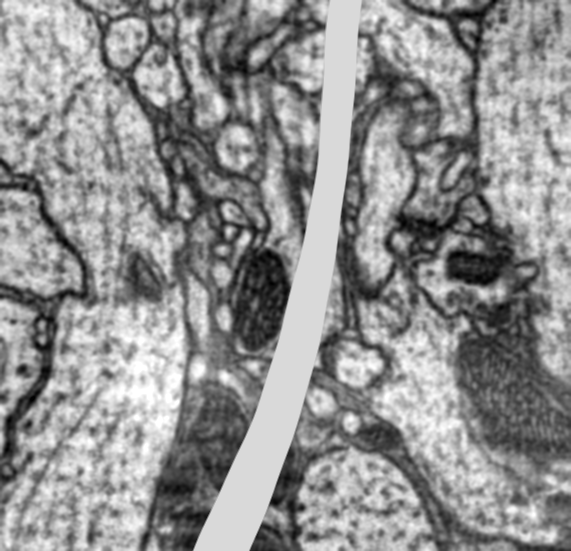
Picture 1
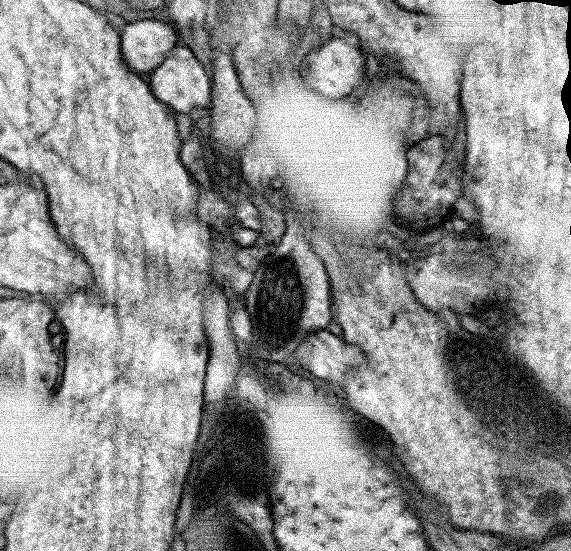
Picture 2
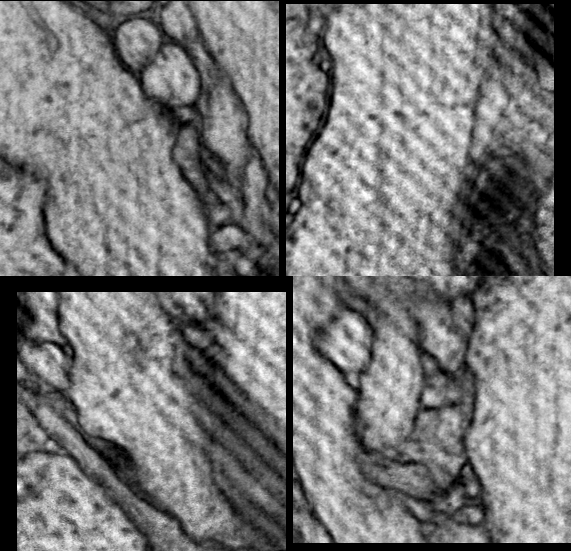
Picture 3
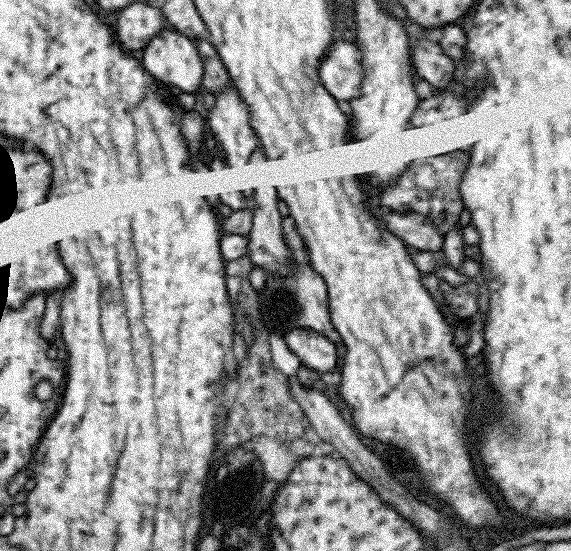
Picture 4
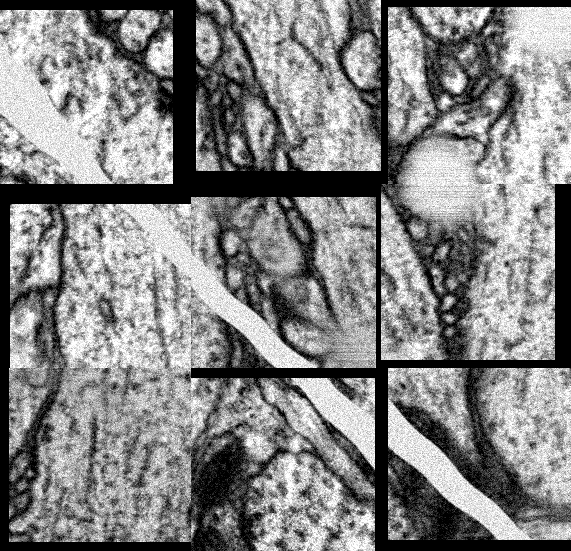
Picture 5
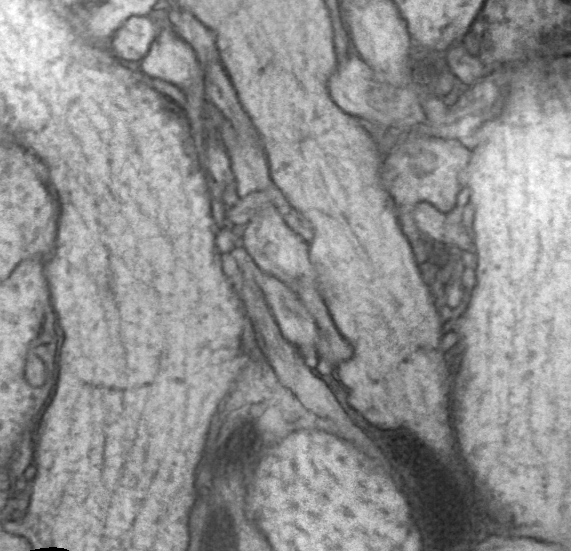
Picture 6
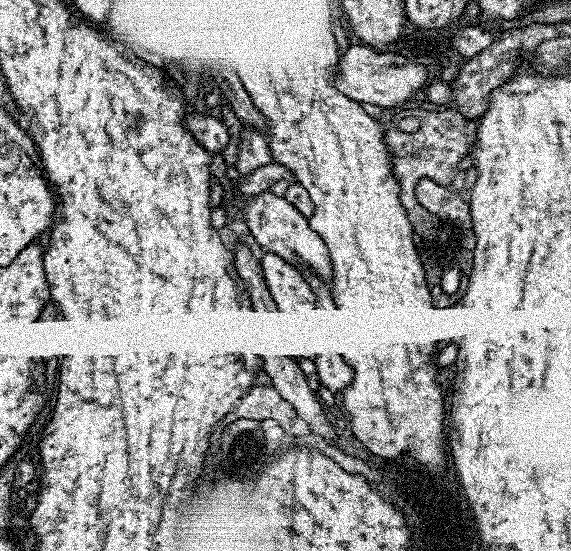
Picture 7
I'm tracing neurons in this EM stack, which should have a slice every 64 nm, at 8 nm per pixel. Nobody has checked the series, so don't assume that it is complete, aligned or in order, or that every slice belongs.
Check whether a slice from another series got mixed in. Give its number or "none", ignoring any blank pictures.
none

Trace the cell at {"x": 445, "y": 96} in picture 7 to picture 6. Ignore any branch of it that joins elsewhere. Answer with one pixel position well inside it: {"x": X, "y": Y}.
{"x": 435, "y": 107}

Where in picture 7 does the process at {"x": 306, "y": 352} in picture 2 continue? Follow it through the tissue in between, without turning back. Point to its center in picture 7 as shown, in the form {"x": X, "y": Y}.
{"x": 293, "y": 294}

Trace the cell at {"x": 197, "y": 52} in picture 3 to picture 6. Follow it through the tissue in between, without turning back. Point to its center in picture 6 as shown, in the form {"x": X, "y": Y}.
{"x": 219, "y": 92}

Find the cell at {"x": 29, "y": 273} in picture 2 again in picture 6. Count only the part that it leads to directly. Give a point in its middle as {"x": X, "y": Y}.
{"x": 5, "y": 212}

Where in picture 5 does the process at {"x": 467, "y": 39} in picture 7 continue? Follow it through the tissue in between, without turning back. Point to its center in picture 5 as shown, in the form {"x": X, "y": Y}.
{"x": 469, "y": 57}

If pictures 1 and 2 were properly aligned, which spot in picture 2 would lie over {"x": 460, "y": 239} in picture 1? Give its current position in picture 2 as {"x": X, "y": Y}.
{"x": 452, "y": 237}

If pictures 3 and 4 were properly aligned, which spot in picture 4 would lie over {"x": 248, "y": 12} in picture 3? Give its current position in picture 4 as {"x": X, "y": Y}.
{"x": 253, "y": 4}

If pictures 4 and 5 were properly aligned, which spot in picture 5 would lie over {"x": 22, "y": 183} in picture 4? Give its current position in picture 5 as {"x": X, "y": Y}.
{"x": 33, "y": 224}

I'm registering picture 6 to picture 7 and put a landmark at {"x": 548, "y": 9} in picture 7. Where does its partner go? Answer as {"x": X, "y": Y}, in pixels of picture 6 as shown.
{"x": 550, "y": 42}

